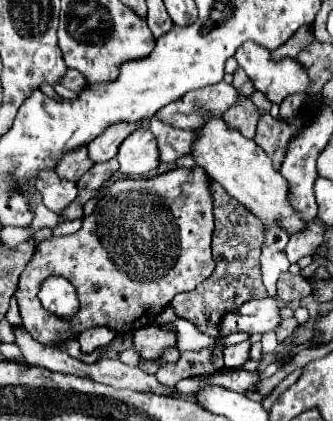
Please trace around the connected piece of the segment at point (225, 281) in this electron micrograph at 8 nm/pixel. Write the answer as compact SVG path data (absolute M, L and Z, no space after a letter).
M211 180L211 192L215 200L215 232L213 232L213 258L215 270L213 274L203 280L195 290L177 294L171 300L171 306L179 316L193 322L199 332L207 336L219 336L217 326L225 312L239 308L243 302L253 298L265 298L267 290L261 282L259 258L261 258L261 244L263 244L263 224L243 208L243 204L231 204L233 200L223 192L215 180Z

